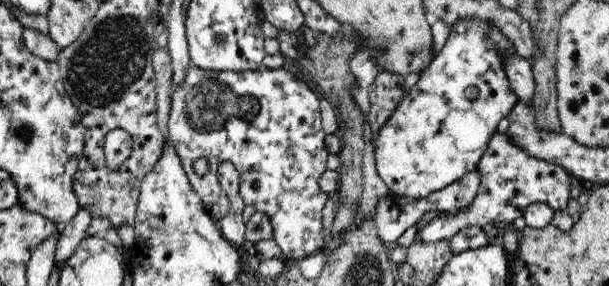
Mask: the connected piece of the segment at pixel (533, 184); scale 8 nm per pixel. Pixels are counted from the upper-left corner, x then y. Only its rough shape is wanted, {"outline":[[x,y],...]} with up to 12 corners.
{"outline":[[498,131],[466,211],[432,219],[422,243],[466,226],[522,217],[531,203],[566,209],[573,180]]}

